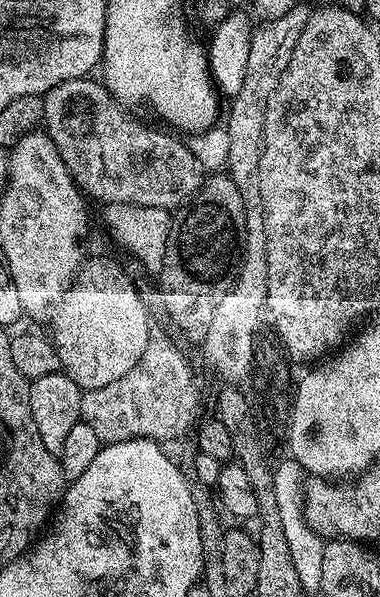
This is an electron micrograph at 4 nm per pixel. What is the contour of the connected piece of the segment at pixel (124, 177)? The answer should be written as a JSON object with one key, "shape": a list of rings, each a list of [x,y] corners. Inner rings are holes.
{"shape":[[[83,77],[73,79],[72,81],[64,81],[60,85],[56,85],[52,90],[46,92],[42,96],[43,99],[43,117],[41,122],[44,124],[44,131],[50,136],[52,142],[55,143],[56,149],[59,151],[60,157],[63,158],[64,165],[70,171],[71,178],[77,183],[80,192],[89,194],[94,199],[99,199],[99,204],[107,203],[130,203],[134,207],[164,207],[167,209],[178,209],[183,206],[184,201],[189,200],[190,196],[198,191],[200,186],[199,168],[194,161],[194,155],[191,153],[189,146],[185,142],[181,143],[173,134],[167,133],[165,130],[153,131],[150,127],[145,127],[138,119],[129,119],[127,112],[117,103],[114,96],[106,90],[105,86],[97,78]]]}

